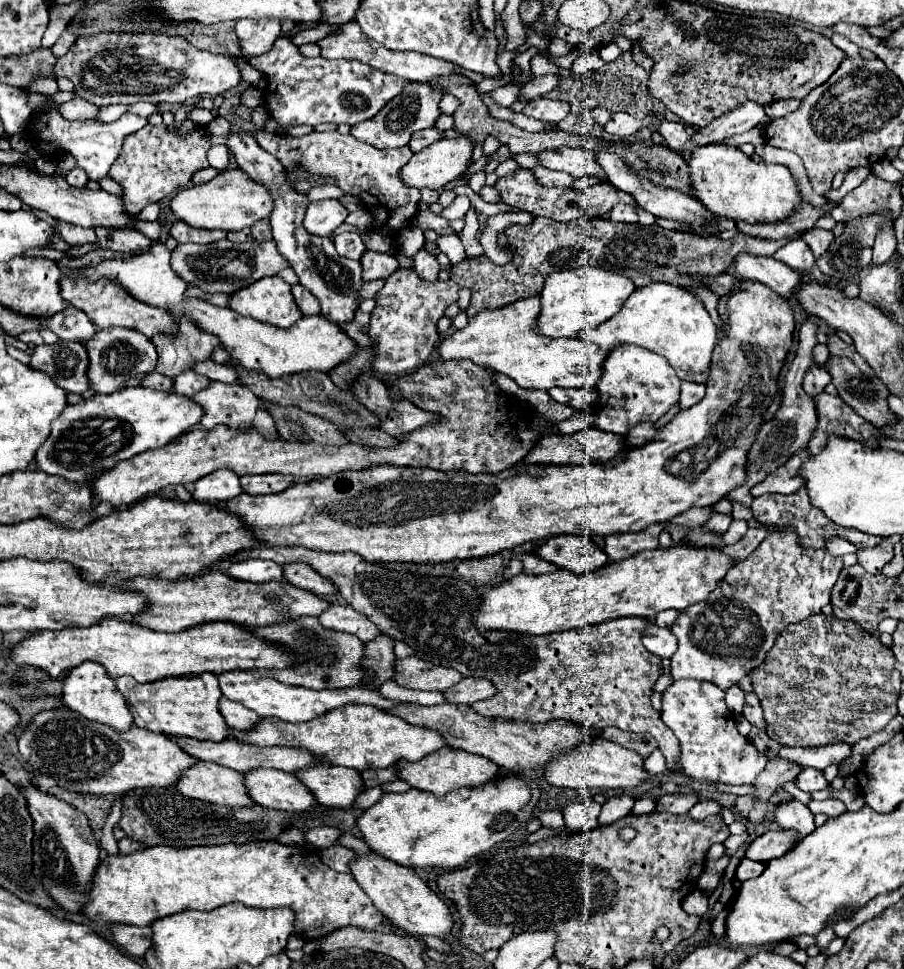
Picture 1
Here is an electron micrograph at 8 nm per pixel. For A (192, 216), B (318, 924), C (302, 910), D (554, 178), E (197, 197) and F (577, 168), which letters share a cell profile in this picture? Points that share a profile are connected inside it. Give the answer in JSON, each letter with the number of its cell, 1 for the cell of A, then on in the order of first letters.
{"A":1,"B":2,"C":2,"D":3,"E":1,"F":4}

